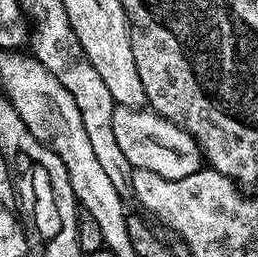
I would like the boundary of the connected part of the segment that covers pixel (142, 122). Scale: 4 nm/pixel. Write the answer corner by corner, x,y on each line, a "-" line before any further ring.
117,105
111,117
111,130
118,149
132,169
153,171
164,179
184,179
203,168
203,150
183,127
165,119
150,109

